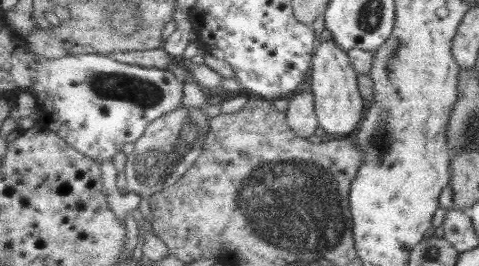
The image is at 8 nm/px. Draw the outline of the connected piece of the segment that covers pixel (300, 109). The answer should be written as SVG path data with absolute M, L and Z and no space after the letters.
M298 90L288 97L286 110L287 125L302 138L308 138L318 128L318 119L314 110L314 95L306 90Z

